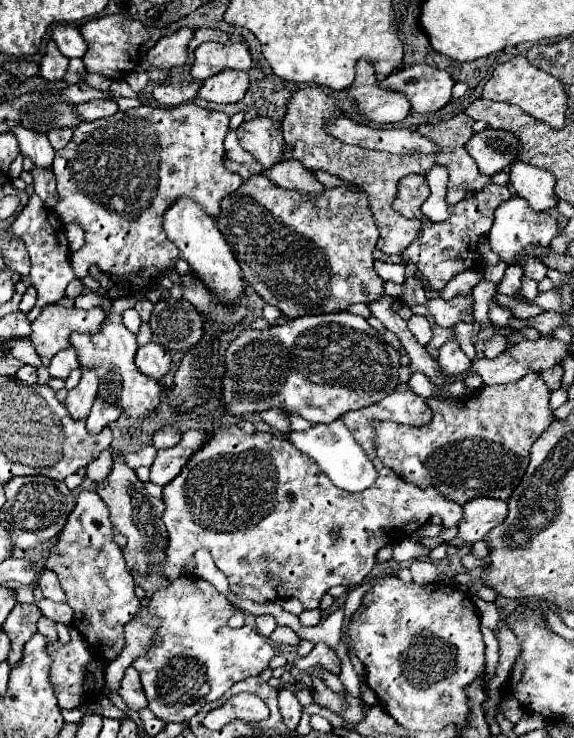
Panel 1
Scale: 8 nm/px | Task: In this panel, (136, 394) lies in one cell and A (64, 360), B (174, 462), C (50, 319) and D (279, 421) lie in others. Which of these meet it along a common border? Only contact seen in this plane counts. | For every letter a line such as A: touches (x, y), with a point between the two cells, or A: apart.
A: touches (77, 355)
B: apart
C: touches (87, 332)
D: apart

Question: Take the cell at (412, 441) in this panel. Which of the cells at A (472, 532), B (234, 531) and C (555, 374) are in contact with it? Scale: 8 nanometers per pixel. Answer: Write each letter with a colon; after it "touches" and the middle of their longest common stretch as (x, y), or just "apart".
A: touches (485, 496)
B: touches (392, 469)
C: touches (545, 382)

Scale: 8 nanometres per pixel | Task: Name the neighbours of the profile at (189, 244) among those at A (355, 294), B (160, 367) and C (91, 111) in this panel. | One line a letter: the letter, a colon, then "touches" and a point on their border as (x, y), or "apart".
A: touches (231, 251)
B: apart
C: apart

